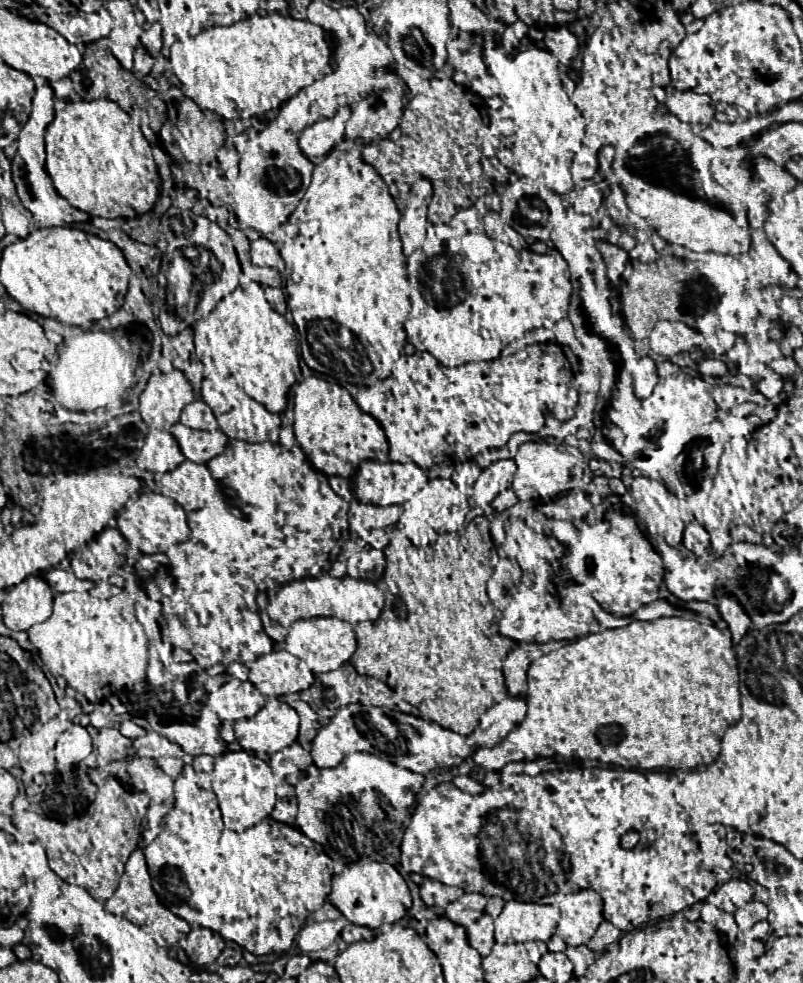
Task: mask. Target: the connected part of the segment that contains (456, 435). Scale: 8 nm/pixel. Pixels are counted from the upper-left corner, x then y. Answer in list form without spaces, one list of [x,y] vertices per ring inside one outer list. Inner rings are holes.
[[[566,310],[566,316],[564,316],[562,320],[558,320],[552,327],[556,327],[556,336],[554,340],[526,346],[526,348],[522,348],[522,350],[516,350],[514,354],[500,356],[500,358],[490,360],[490,362],[468,362],[468,364],[460,364],[460,366],[456,366],[456,368],[448,368],[448,366],[442,366],[442,362],[438,362],[432,354],[426,354],[426,352],[416,352],[416,354],[412,354],[412,356],[406,356],[406,354],[404,354],[404,356],[398,358],[398,362],[394,362],[390,378],[376,380],[374,384],[370,384],[370,386],[366,386],[366,388],[358,388],[354,400],[358,402],[358,406],[360,406],[366,414],[372,414],[372,418],[374,418],[374,420],[384,428],[384,432],[386,432],[388,446],[390,446],[390,450],[388,450],[388,460],[390,460],[390,462],[414,462],[418,468],[428,470],[428,468],[432,468],[432,464],[440,464],[440,462],[444,462],[444,460],[464,462],[466,458],[470,458],[470,456],[474,456],[474,454],[480,454],[480,452],[486,450],[486,448],[504,446],[512,432],[536,434],[536,432],[544,426],[544,412],[546,412],[546,410],[548,410],[550,414],[554,414],[558,420],[568,420],[568,408],[574,408],[574,406],[578,404],[578,376],[582,374],[582,364],[584,362],[589,362],[589,364],[592,365],[592,374],[598,376],[598,392],[600,392],[600,372],[598,372],[598,368],[588,360],[586,350],[584,350],[582,344],[578,342],[576,330],[574,330],[574,326],[568,318],[568,310]]]

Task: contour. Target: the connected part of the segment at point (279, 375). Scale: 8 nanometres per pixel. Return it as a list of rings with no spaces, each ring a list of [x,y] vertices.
[[[260,284],[238,286],[216,308],[194,324],[194,352],[218,374],[230,376],[250,398],[270,412],[284,412],[288,390],[296,382],[294,328],[266,302]]]

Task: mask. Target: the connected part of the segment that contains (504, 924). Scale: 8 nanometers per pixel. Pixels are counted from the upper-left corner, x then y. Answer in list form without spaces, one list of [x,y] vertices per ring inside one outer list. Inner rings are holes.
[[[510,900],[494,920],[496,944],[540,940],[548,942],[558,924],[558,910],[548,904]]]

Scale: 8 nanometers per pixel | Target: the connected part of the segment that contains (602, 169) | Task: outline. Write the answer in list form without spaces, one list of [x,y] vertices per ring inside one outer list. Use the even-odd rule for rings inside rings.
[[[604,146],[604,148],[598,150],[598,178],[610,174],[612,158],[614,158],[614,148],[612,146]]]

